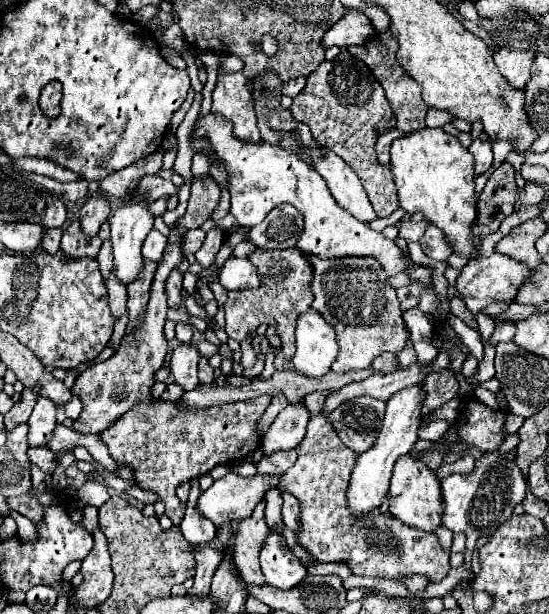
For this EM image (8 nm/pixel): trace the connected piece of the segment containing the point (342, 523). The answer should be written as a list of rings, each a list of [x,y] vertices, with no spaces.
[[[317,391],[307,395],[305,403],[311,409],[313,417],[311,423],[307,427],[307,435],[301,441],[301,445],[297,447],[297,461],[295,465],[283,473],[281,477],[281,491],[289,491],[293,497],[299,499],[301,505],[301,527],[299,527],[299,545],[305,547],[319,563],[345,563],[349,565],[353,575],[361,575],[361,577],[383,577],[383,579],[403,579],[403,577],[411,577],[411,575],[425,575],[429,581],[441,581],[443,577],[447,577],[449,573],[449,553],[441,549],[437,537],[433,533],[425,533],[419,531],[411,525],[405,525],[403,521],[399,521],[397,517],[393,517],[391,513],[383,513],[381,509],[371,511],[371,515],[363,515],[363,519],[355,519],[351,515],[351,511],[347,509],[347,487],[349,487],[349,477],[351,471],[355,467],[357,455],[355,451],[351,451],[349,447],[345,447],[339,439],[339,435],[335,433],[333,425],[327,421],[327,417],[321,415],[321,405],[327,393],[333,391]]]

